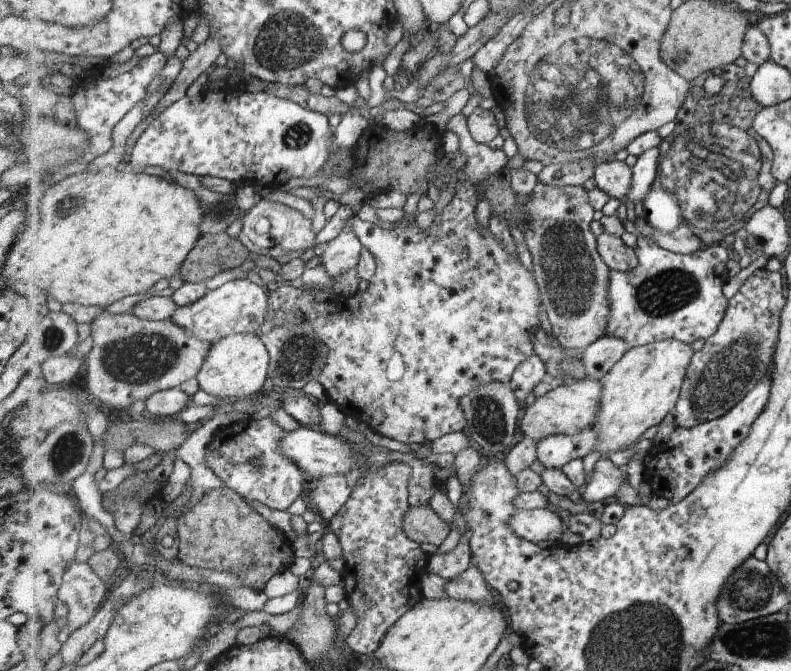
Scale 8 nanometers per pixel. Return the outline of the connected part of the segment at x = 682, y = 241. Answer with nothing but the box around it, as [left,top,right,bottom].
[635,218,705,254]

